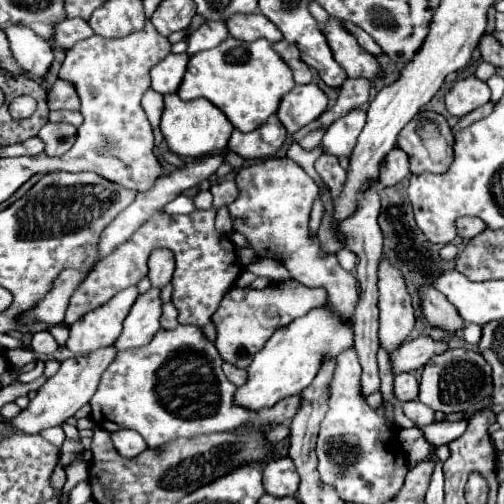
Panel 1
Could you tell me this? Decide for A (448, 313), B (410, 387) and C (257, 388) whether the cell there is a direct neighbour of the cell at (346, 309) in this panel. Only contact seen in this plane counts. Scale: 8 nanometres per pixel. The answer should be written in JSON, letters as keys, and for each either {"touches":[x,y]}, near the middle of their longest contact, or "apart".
{"A":"apart","B":"apart","C":{"touches":[337,311]}}

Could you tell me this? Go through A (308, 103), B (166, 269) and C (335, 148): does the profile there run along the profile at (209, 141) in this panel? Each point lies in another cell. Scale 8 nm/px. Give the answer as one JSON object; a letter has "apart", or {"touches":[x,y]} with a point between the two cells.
{"A":"apart","B":"apart","C":"apart"}

